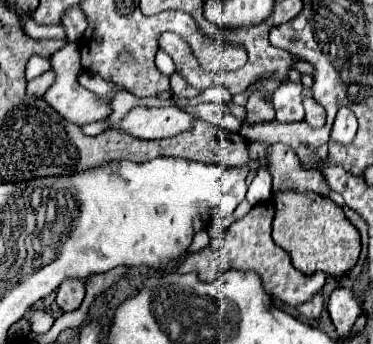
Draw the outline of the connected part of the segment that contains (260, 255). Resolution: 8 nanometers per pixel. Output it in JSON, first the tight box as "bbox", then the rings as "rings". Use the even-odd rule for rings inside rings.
{"bbox":[200,202,326,306],"rings":[[[270,202],[264,204],[256,204],[244,218],[236,220],[224,236],[224,244],[218,252],[210,252],[208,254],[208,268],[202,268],[200,278],[204,282],[210,282],[214,278],[218,278],[220,272],[228,270],[228,268],[236,268],[236,270],[254,270],[266,292],[270,296],[280,298],[282,302],[290,304],[290,306],[298,306],[306,300],[310,300],[318,290],[322,290],[324,282],[326,282],[326,274],[324,272],[314,272],[314,274],[304,274],[300,270],[296,270],[290,262],[290,258],[286,256],[286,252],[274,244],[272,240],[272,216],[274,216],[274,208]]]}

